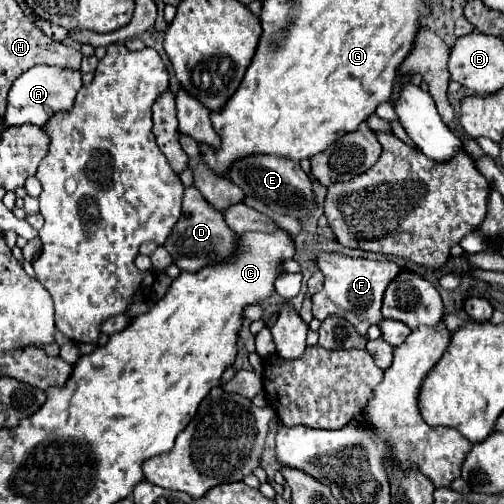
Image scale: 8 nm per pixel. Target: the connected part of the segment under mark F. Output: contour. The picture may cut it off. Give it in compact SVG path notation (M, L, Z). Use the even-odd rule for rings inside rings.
M322 252L316 258L318 270L324 274L324 286L320 292L312 296L312 312L314 318L324 320L328 314L340 314L348 318L348 322L354 322L356 330L366 336L366 330L370 324L380 324L382 314L382 296L386 286L396 278L400 268L392 260L366 260L366 258L350 258L338 252Z

